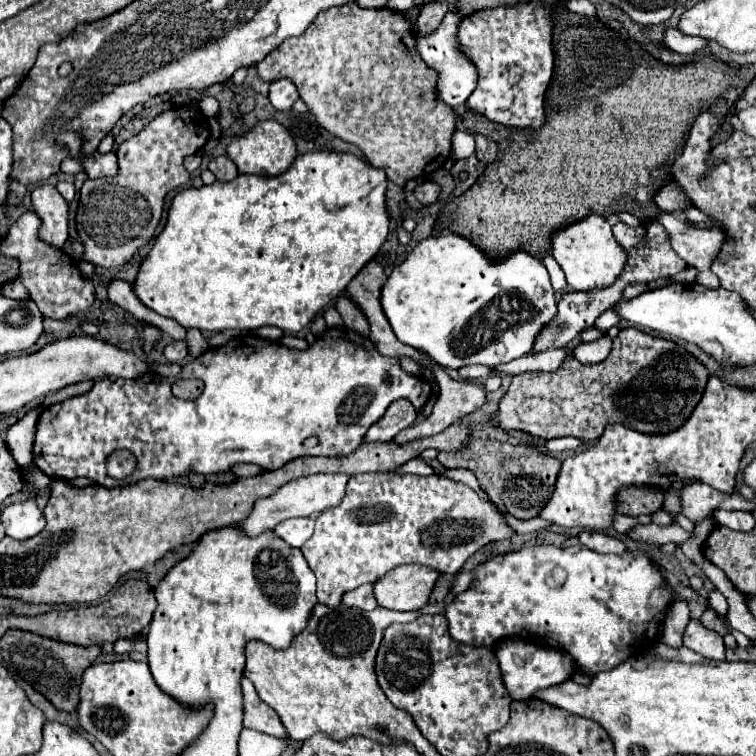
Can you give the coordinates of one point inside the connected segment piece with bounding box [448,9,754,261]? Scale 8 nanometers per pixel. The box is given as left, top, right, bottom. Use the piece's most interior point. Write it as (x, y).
(611, 131)

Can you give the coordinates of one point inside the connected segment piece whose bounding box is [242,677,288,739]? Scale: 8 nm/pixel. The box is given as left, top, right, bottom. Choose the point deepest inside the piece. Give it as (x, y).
(257, 715)

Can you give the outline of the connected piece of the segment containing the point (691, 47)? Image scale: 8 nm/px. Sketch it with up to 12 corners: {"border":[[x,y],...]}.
{"border":[[678,29],[664,31],[664,43],[684,55],[704,51],[707,40],[682,35]]}

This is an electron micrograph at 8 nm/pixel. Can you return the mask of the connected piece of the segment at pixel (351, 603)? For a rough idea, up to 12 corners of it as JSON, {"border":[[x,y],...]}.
{"border":[[372,587],[348,591],[342,603],[348,607],[376,609]]}

